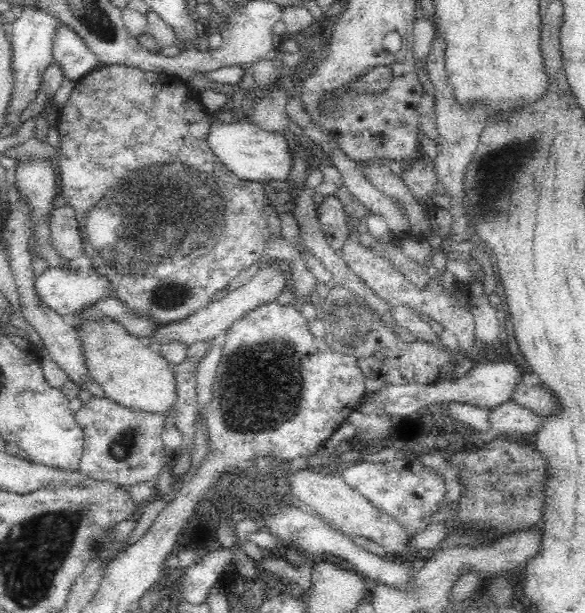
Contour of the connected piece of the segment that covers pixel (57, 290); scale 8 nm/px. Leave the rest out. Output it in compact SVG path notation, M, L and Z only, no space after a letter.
M49 268L42 274L36 276L34 280L35 290L37 296L42 298L42 302L46 304L53 312L57 311L57 314L61 317L70 319L74 314L79 313L86 306L99 302L102 298L109 297L113 293L112 284L110 280L101 276L93 268L91 270L79 268Z

